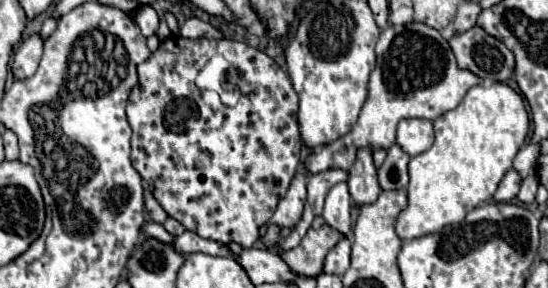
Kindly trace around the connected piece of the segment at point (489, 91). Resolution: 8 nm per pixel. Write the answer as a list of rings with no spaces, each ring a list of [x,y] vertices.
[[[506,83],[476,85],[468,89],[466,97],[456,109],[446,111],[434,121],[434,133],[436,133],[434,145],[428,151],[412,157],[408,163],[408,175],[410,175],[408,205],[396,217],[396,235],[402,241],[406,241],[438,233],[446,225],[460,223],[468,211],[488,201],[494,195],[504,173],[512,167],[516,151],[524,145],[528,135],[528,125],[530,119],[520,93],[508,87]]]

